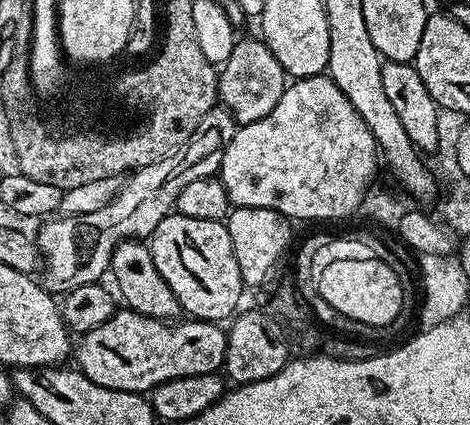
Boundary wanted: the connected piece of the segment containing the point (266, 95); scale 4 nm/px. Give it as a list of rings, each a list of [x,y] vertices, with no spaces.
[[[243,36],[234,44],[234,50],[226,64],[221,66],[218,75],[218,95],[221,104],[230,110],[238,125],[247,125],[256,119],[264,119],[276,103],[280,103],[280,95],[284,95],[288,78],[284,67],[272,55],[266,42],[257,36]]]

